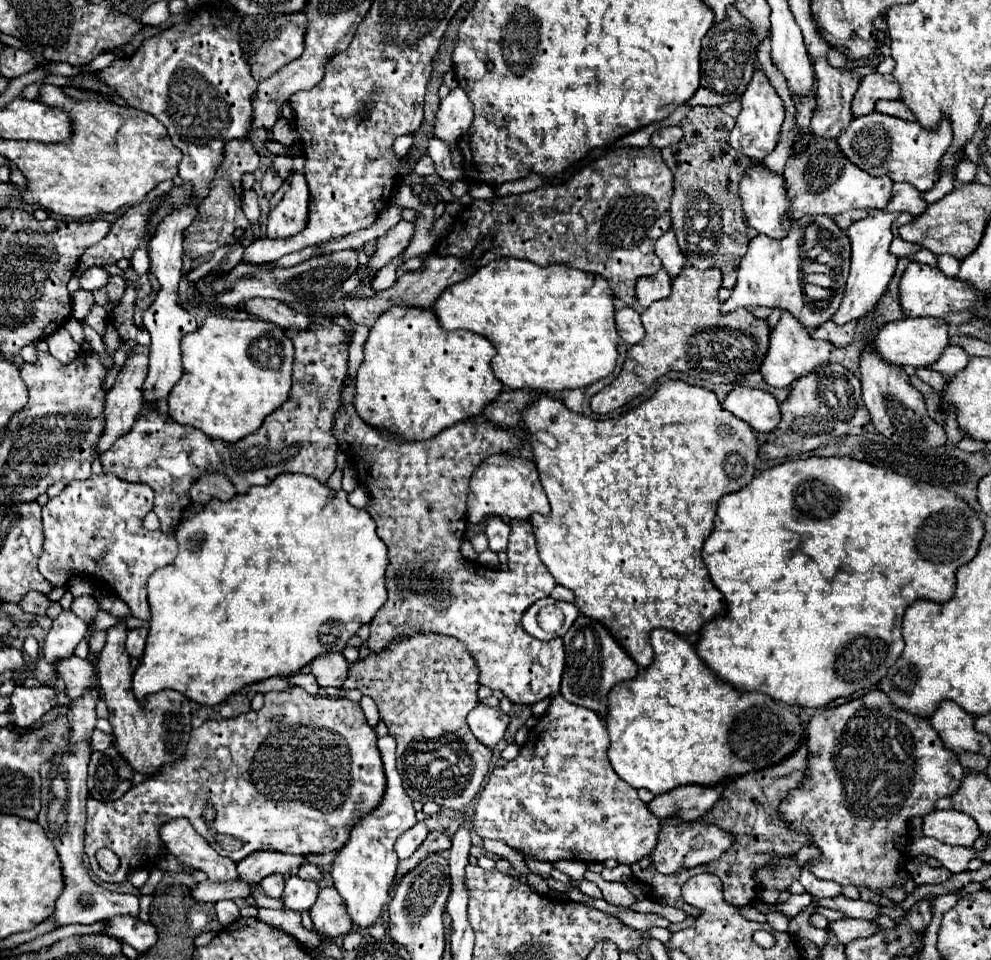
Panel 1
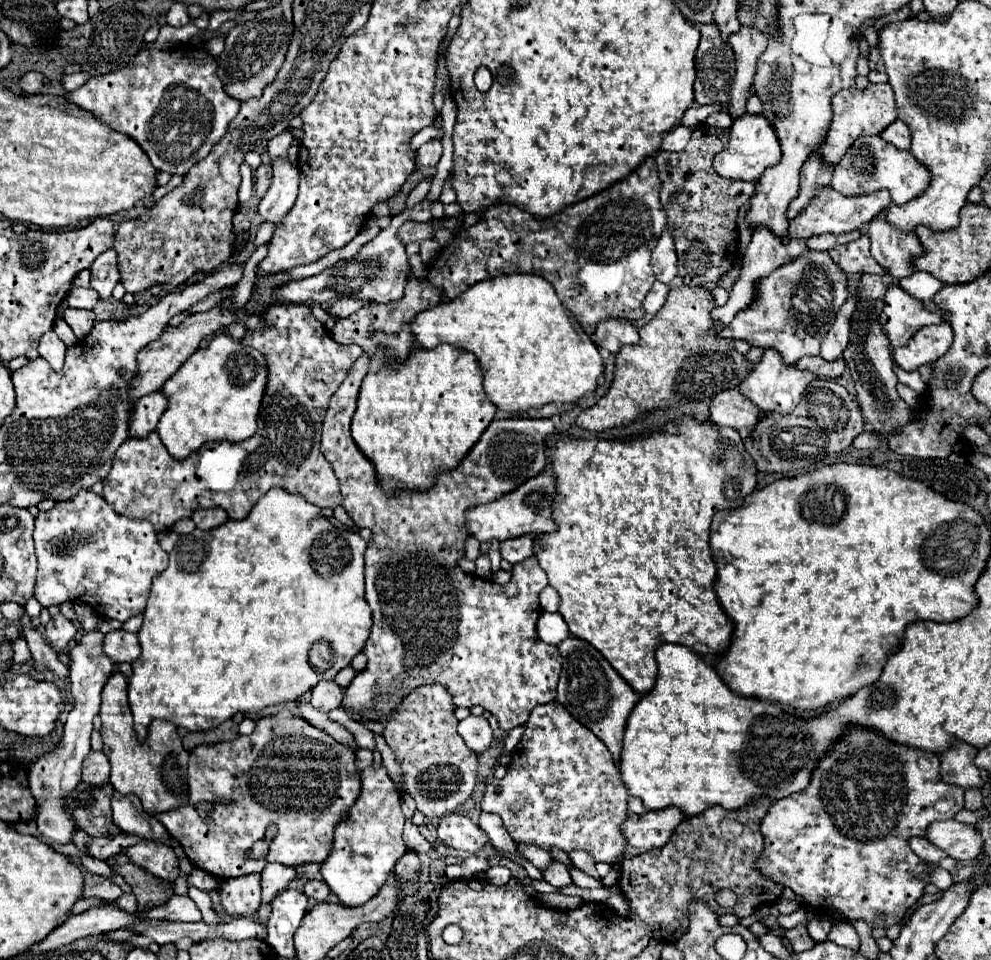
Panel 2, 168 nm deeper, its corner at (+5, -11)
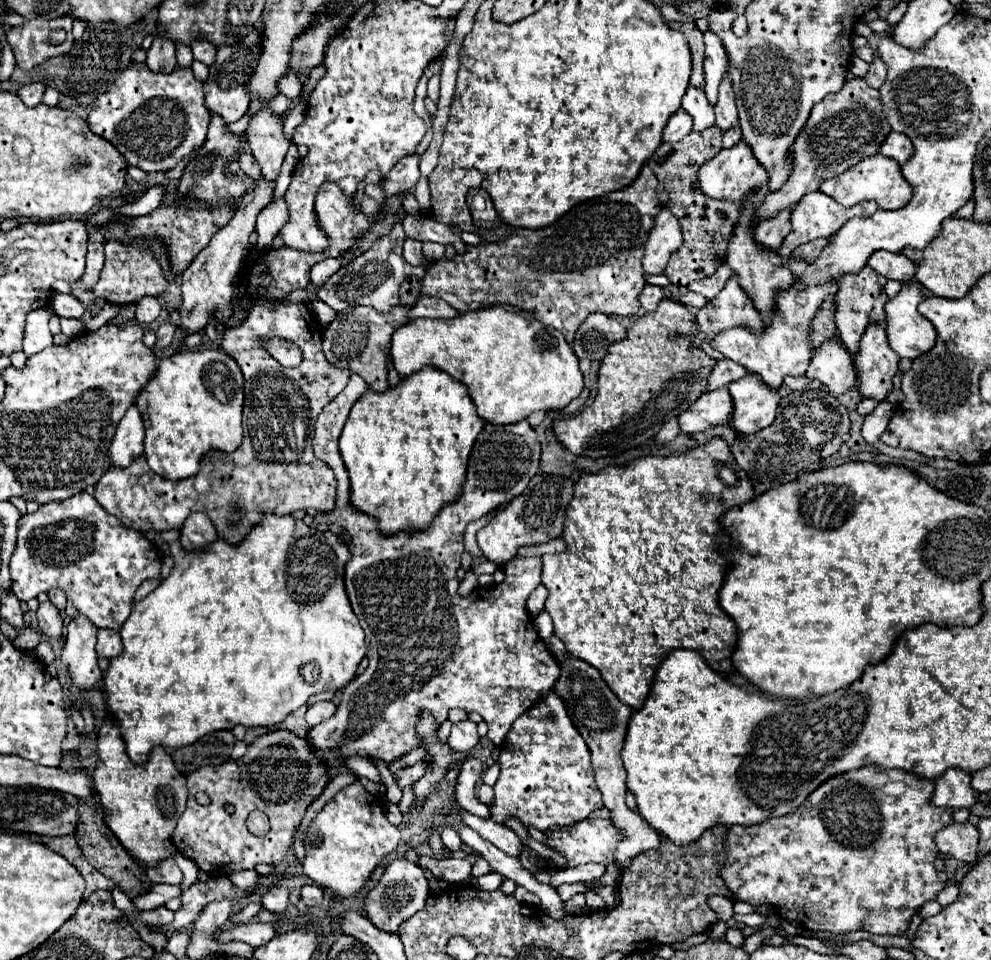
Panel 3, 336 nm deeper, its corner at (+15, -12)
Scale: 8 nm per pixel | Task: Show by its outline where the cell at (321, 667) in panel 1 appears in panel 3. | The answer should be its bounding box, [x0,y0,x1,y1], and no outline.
[305,700,335,726]

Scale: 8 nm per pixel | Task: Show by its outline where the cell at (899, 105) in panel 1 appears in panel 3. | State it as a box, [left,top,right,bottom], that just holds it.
[879,130,913,164]

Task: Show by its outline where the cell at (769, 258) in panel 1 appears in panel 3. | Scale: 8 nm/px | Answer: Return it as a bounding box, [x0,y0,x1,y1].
[711,282,838,388]

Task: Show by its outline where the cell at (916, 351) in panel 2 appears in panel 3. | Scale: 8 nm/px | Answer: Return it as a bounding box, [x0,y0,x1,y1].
[885,282,937,360]

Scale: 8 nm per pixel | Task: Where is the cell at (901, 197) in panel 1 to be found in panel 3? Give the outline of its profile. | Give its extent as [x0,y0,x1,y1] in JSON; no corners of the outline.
[867,250,917,280]

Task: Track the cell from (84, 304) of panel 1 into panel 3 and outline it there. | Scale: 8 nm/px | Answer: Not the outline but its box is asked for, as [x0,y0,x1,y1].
[61,318,85,338]

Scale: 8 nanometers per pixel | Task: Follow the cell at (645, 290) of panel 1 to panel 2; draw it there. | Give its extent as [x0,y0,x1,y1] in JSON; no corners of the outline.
[643,281,669,315]

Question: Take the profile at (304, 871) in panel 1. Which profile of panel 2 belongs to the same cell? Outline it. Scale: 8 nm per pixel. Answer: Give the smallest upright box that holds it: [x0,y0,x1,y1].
[305,881,331,901]

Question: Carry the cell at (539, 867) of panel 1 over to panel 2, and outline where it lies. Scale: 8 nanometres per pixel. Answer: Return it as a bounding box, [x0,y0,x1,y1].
[479,813,523,857]

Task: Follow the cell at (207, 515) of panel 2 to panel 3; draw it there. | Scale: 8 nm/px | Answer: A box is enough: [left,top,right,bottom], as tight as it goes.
[179,512,217,550]

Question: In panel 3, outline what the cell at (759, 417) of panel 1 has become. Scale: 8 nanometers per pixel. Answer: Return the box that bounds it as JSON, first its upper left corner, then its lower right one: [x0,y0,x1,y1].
[679,390,733,434]

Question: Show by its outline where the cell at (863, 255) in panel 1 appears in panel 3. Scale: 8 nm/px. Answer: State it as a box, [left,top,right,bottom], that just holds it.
[807,336,857,394]

